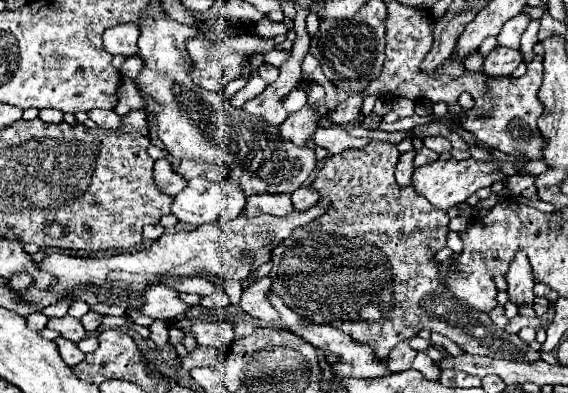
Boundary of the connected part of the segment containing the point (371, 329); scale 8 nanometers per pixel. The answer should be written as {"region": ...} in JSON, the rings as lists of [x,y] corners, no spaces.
{"region":[[[372,140],[368,146],[356,150],[356,148],[348,148],[340,154],[334,154],[330,158],[326,158],[324,166],[320,168],[316,180],[308,186],[312,188],[312,192],[316,192],[320,198],[328,198],[330,200],[330,206],[328,206],[328,212],[324,212],[324,216],[318,216],[316,220],[312,220],[312,224],[306,224],[302,228],[296,228],[296,232],[292,232],[292,236],[288,236],[286,240],[282,240],[274,250],[272,250],[272,272],[270,272],[270,278],[272,278],[272,290],[278,292],[284,302],[294,310],[298,312],[300,316],[308,318],[308,320],[314,320],[314,322],[328,322],[336,328],[340,328],[342,332],[350,334],[352,338],[360,340],[360,342],[368,342],[370,346],[374,346],[374,352],[376,356],[380,358],[386,358],[388,352],[392,350],[392,346],[396,346],[398,342],[402,340],[410,340],[418,334],[418,330],[426,328],[430,332],[438,332],[438,334],[444,334],[446,338],[450,338],[452,342],[456,342],[464,352],[470,352],[470,354],[478,354],[478,356],[490,356],[490,358],[504,358],[504,360],[516,360],[516,362],[534,362],[534,360],[540,360],[540,354],[536,350],[532,350],[526,342],[522,342],[516,334],[506,334],[502,328],[496,328],[488,314],[484,312],[474,312],[468,304],[464,304],[462,300],[454,298],[444,286],[442,282],[438,280],[438,264],[432,262],[432,254],[442,250],[446,246],[446,236],[448,236],[448,216],[446,212],[440,212],[436,208],[432,208],[422,196],[418,196],[414,192],[412,186],[408,188],[398,188],[396,180],[394,180],[394,168],[396,168],[396,162],[398,162],[398,150],[394,144],[390,142],[378,142],[378,140]]]}

